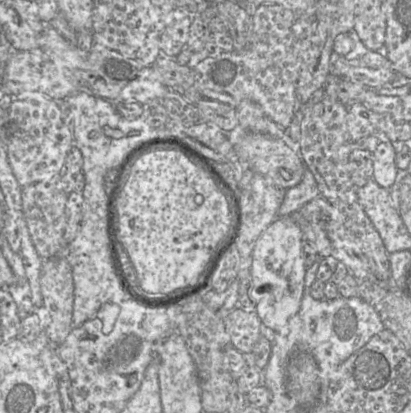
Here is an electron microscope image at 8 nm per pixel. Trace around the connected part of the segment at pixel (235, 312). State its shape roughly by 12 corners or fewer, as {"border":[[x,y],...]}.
{"border":[[236,306],[224,324],[231,345],[250,357],[262,336],[255,311]]}

